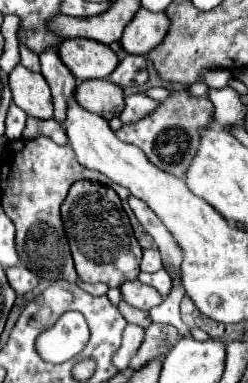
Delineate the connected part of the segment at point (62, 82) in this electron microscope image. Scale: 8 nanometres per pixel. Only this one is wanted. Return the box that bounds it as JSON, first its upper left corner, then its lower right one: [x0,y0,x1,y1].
[40,48,76,124]

